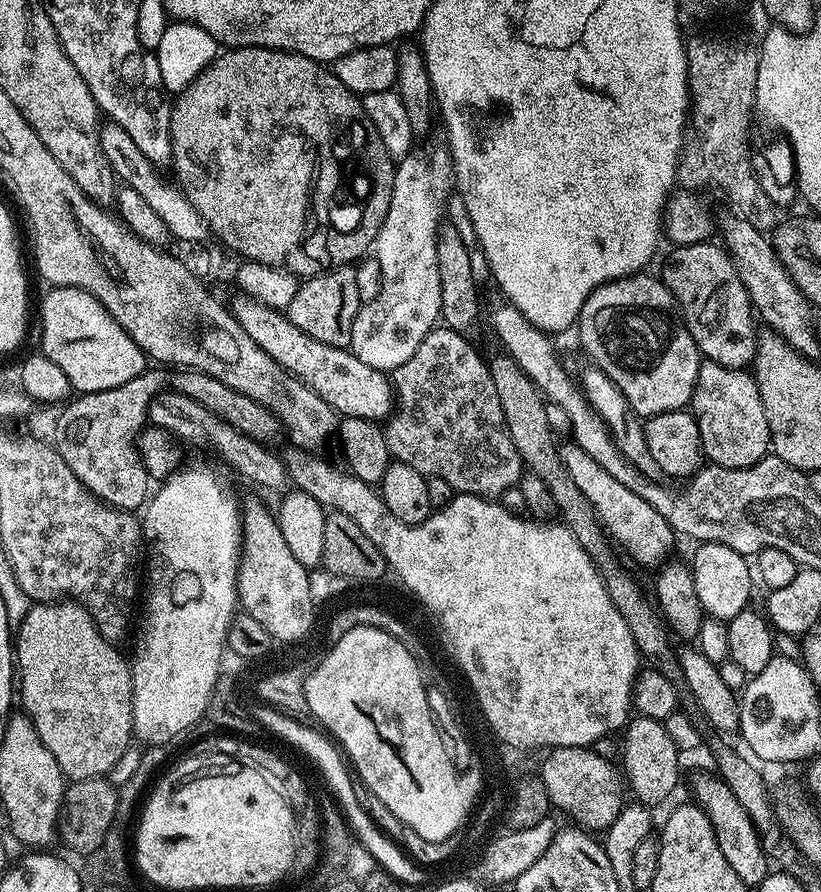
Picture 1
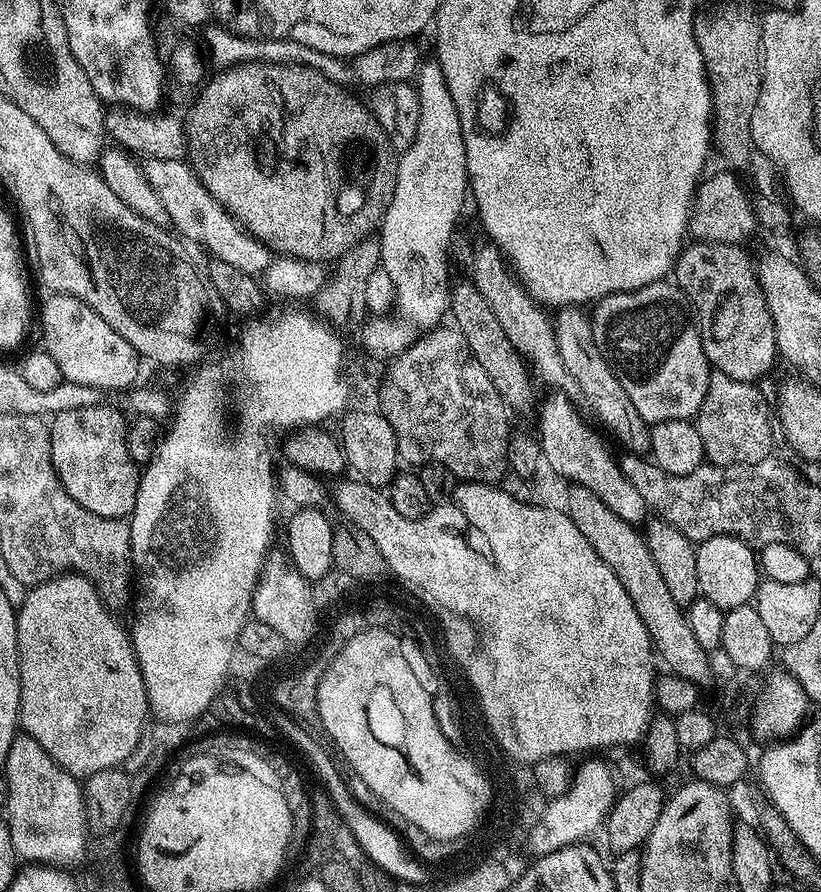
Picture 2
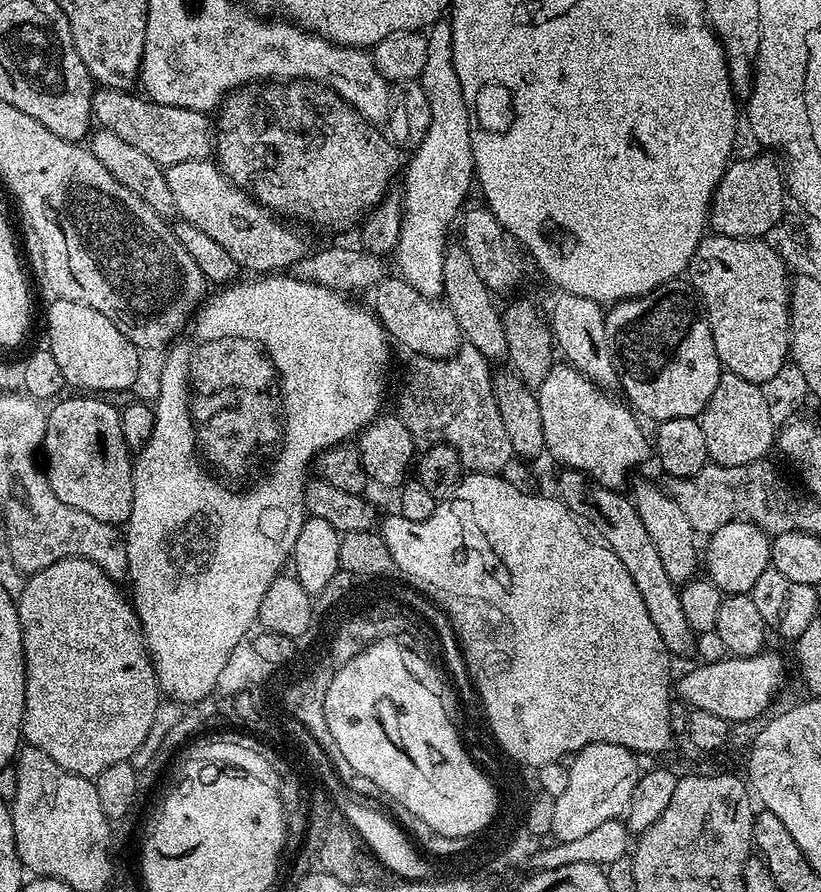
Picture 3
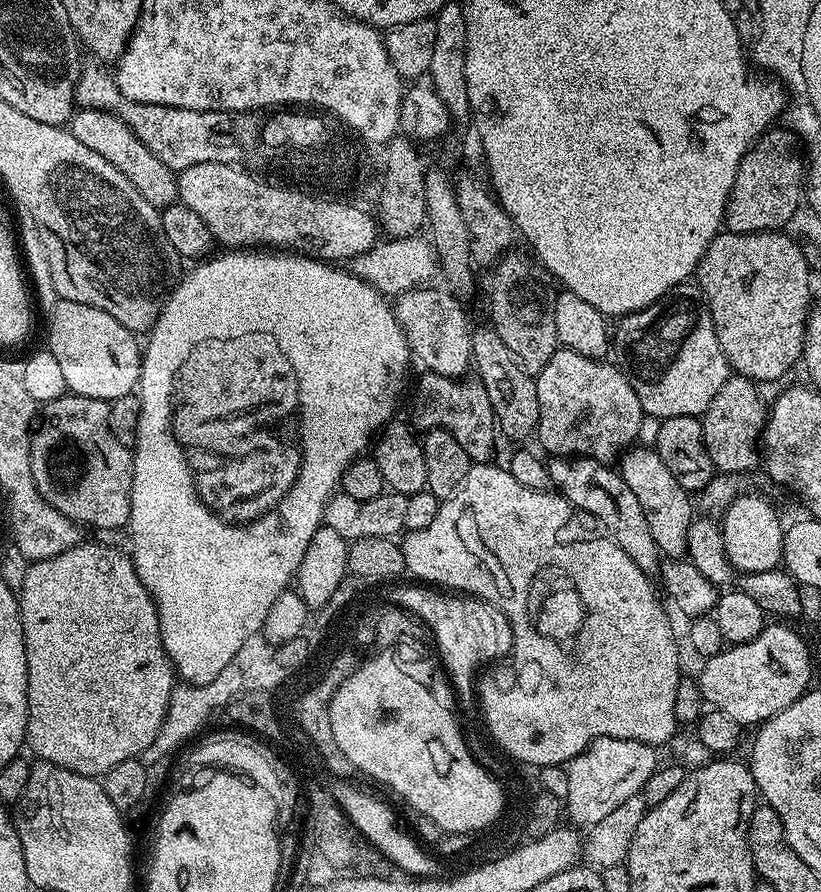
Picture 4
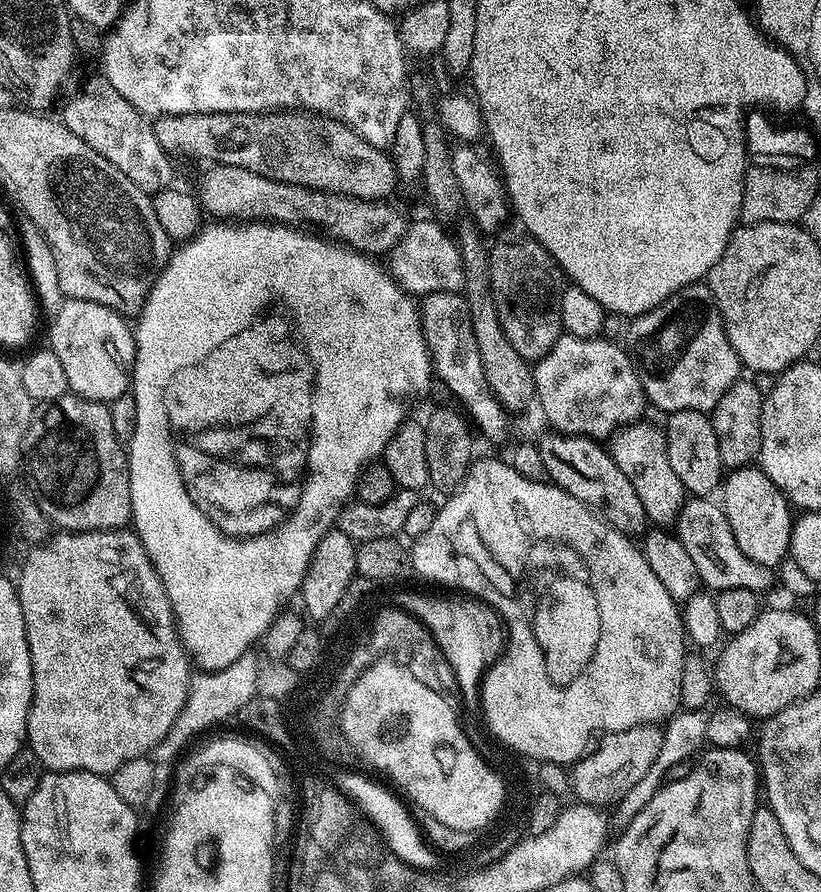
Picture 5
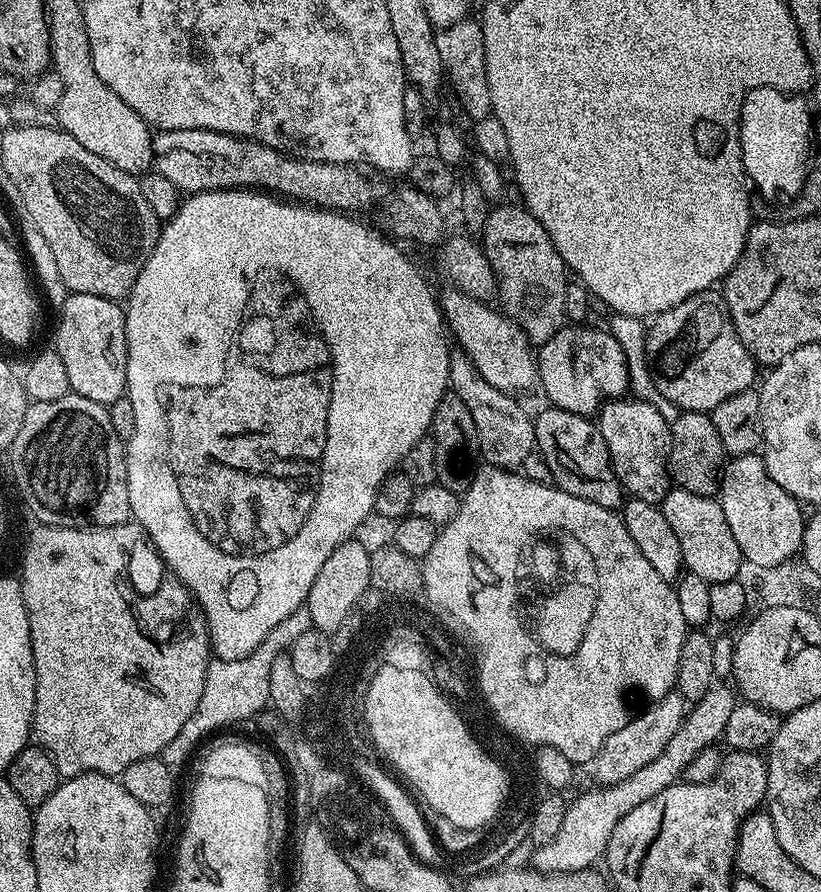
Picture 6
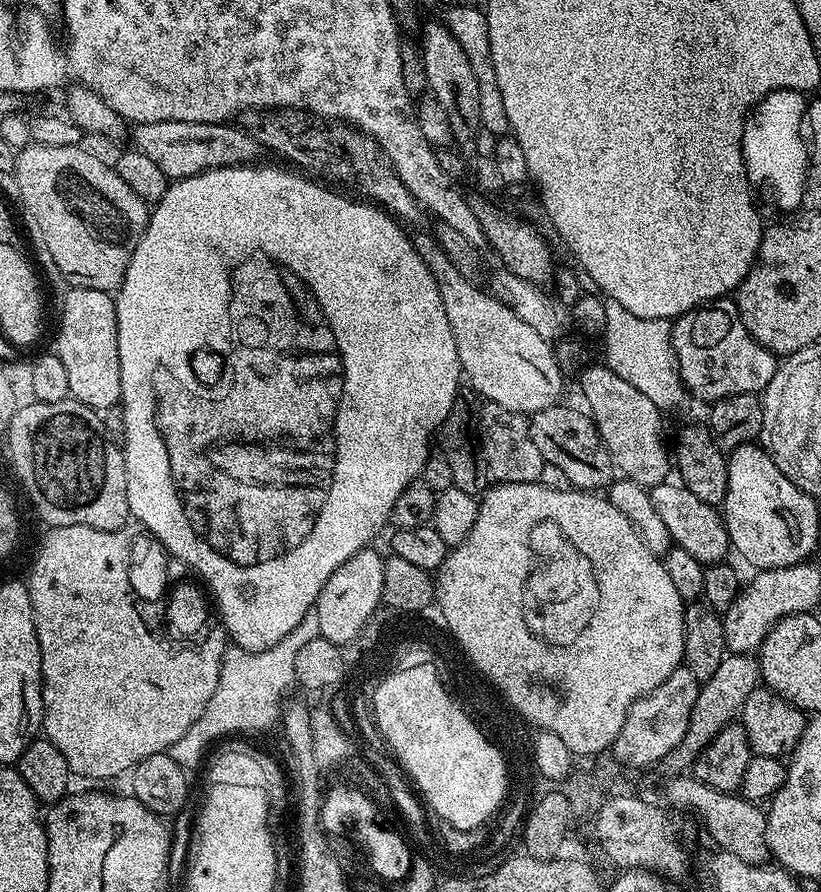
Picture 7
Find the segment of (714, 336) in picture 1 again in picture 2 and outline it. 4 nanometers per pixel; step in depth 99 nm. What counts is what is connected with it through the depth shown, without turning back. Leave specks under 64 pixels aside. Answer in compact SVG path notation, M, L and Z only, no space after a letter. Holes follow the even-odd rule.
M689 243L676 257L674 283L684 291L689 305L694 309L698 335L709 365L715 371L730 374L730 378L738 378L738 382L751 384L760 382L771 370L772 363L778 360L778 353L774 322L770 318L762 286L756 277L753 257L748 257L742 249L744 248L740 244Z

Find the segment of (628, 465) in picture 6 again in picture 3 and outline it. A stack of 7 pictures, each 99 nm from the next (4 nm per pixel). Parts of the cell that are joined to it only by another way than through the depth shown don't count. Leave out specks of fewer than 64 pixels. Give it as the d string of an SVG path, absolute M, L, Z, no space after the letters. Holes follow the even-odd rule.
M648 480L637 482L636 489L630 492L630 499L638 510L638 518L642 518L642 526L646 526L650 539L654 541L654 546L658 549L666 575L677 586L688 583L697 575L696 567L701 567L702 552L701 549L696 549L698 533L694 530L694 526L690 526L678 502L674 502L674 498L668 495L661 485L659 488Z

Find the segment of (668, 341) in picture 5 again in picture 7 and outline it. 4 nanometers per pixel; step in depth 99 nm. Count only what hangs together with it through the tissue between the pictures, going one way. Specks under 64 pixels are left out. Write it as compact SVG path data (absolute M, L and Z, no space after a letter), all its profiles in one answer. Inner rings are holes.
M709 302L699 308L690 308L671 321L672 353L676 368L680 371L680 381L693 397L707 402L715 402L727 396L738 394L760 394L774 377L778 357L766 346L762 346L746 330L739 314L731 307L723 308L723 303Z

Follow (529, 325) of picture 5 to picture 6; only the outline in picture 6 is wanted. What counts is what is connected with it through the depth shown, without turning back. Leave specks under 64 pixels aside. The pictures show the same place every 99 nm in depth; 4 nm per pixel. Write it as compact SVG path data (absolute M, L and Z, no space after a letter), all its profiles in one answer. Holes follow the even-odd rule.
M504 203L489 209L480 240L495 272L501 309L515 320L533 345L539 346L567 323L565 300L570 276L545 227L523 205Z

